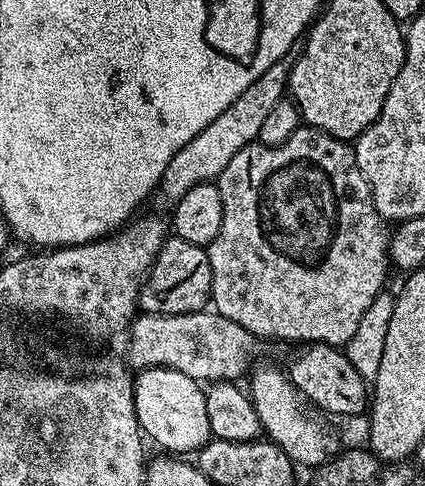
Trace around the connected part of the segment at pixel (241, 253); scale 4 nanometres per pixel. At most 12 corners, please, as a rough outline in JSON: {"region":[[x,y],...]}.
{"region":[[302,124],[216,185],[213,309],[345,347],[388,226],[353,145]]}

